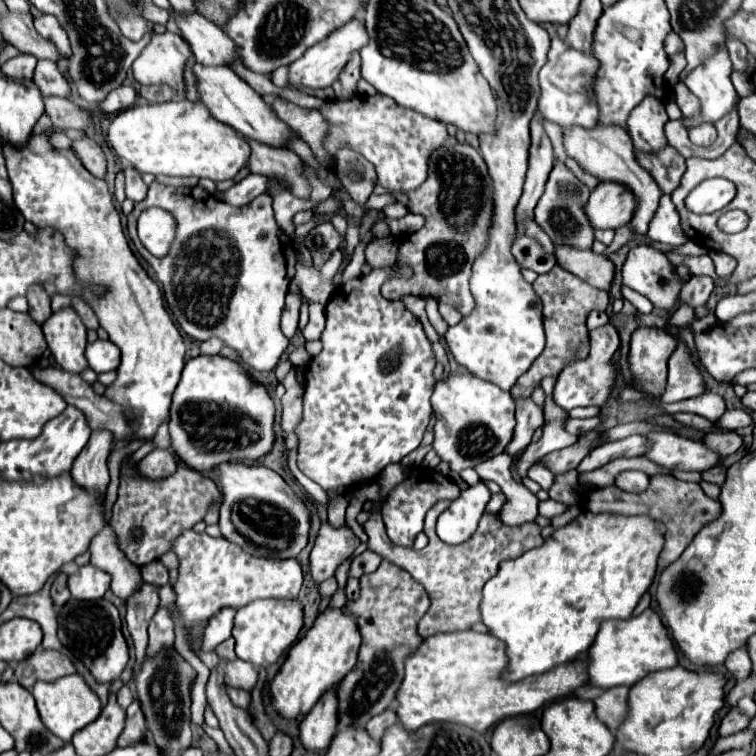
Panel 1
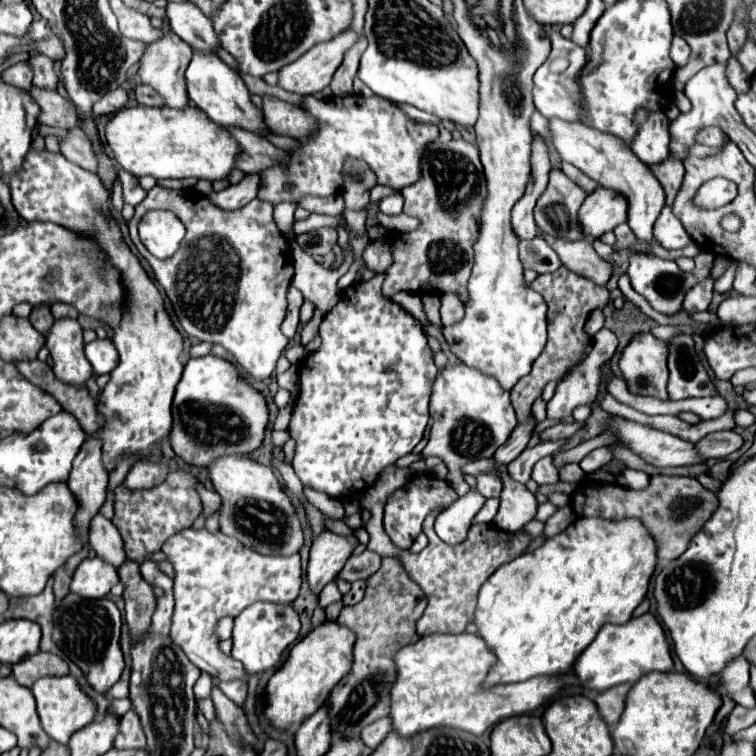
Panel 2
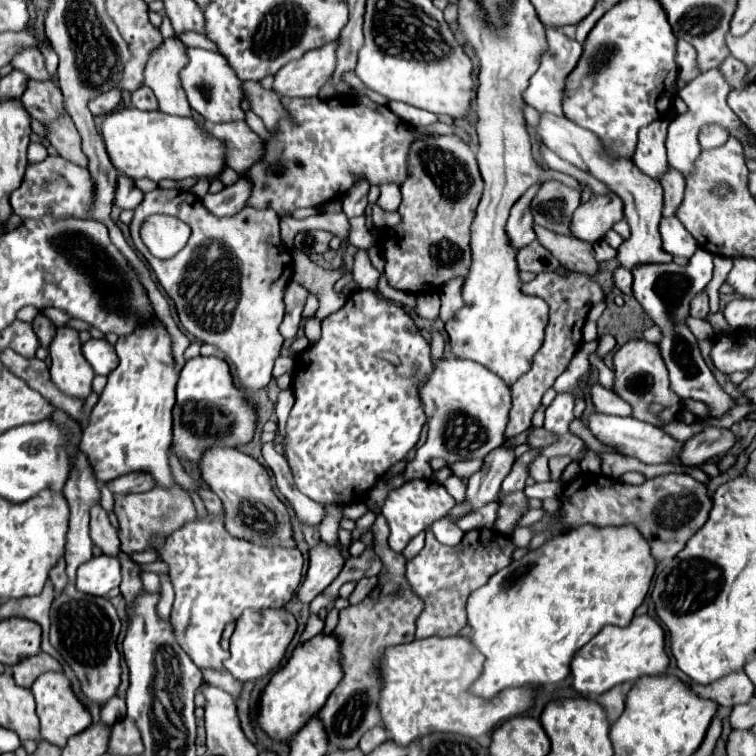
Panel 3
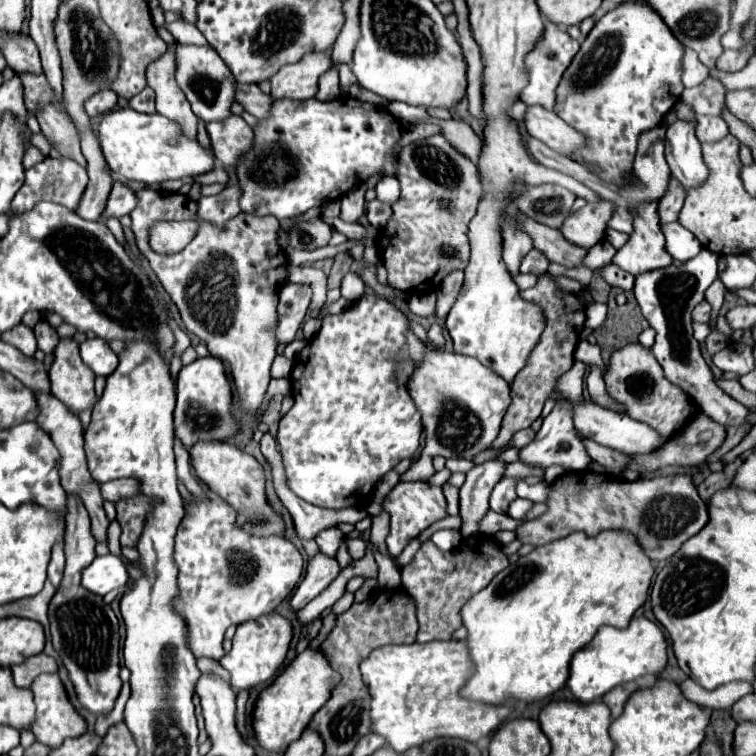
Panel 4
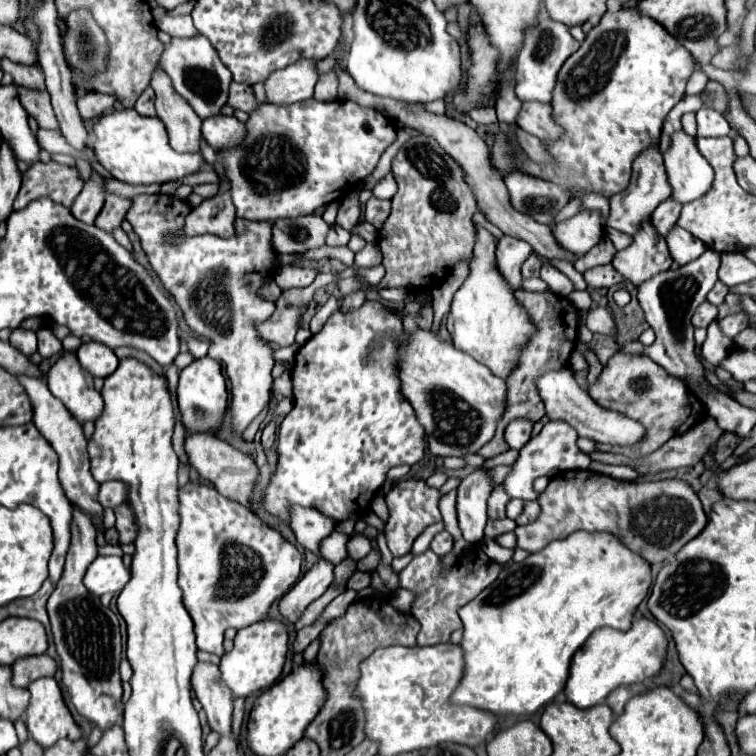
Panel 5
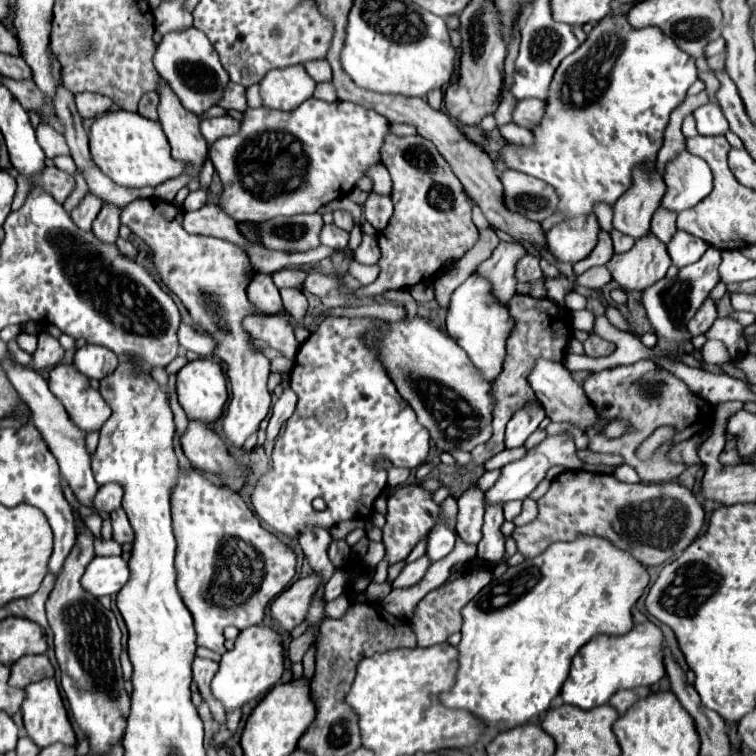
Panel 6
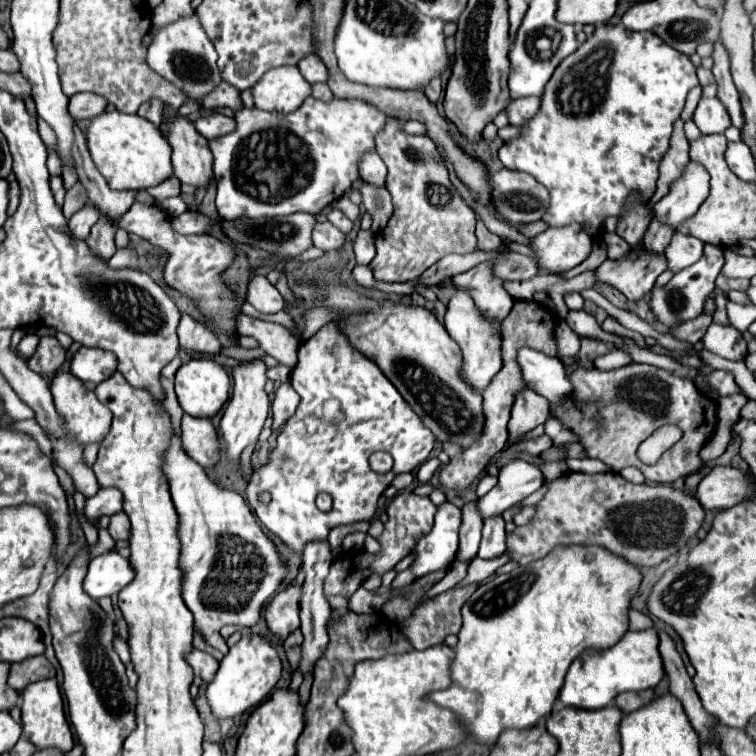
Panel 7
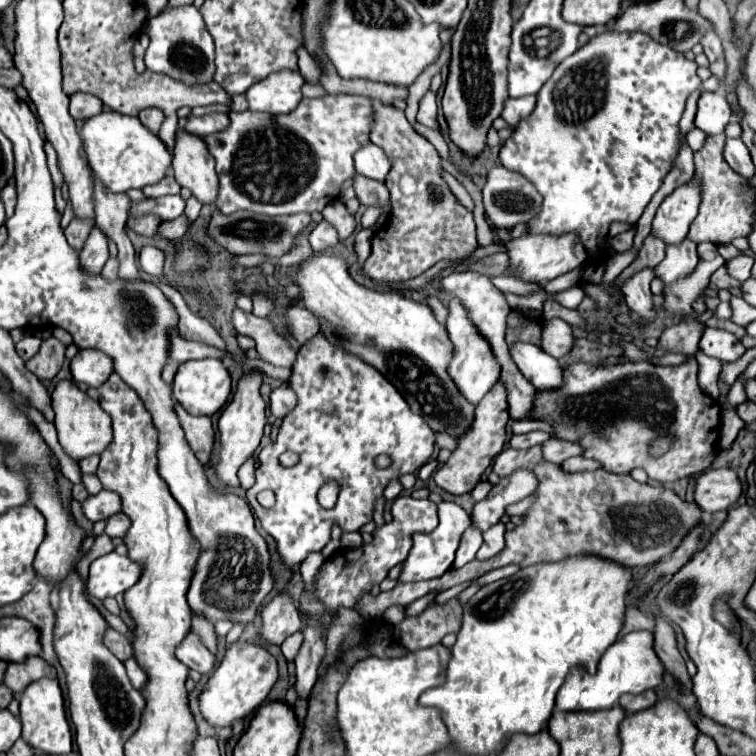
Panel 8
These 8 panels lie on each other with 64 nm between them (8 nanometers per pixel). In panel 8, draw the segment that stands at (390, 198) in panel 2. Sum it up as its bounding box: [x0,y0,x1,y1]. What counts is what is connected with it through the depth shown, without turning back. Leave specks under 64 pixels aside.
[354,142,390,182]

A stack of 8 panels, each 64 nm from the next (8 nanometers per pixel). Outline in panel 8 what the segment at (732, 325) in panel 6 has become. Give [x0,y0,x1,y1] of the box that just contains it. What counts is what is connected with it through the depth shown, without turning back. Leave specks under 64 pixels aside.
[700,328,746,362]

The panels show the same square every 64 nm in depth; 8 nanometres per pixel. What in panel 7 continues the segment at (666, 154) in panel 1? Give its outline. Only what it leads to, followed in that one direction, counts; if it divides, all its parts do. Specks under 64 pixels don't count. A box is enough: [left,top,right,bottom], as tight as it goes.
[642,220,672,256]

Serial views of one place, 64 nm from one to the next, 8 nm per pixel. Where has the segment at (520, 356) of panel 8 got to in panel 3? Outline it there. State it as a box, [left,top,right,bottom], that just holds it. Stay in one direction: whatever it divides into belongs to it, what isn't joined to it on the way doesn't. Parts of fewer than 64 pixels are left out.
[584,412,680,464]

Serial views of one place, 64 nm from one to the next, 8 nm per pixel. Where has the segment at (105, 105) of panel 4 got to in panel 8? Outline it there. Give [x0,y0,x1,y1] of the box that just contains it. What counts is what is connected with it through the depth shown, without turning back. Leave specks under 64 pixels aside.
[70,94,104,120]

